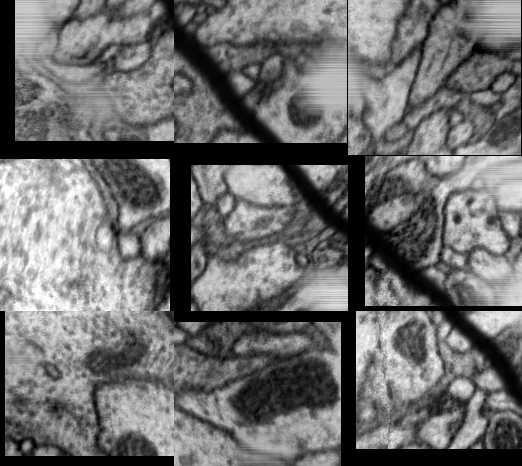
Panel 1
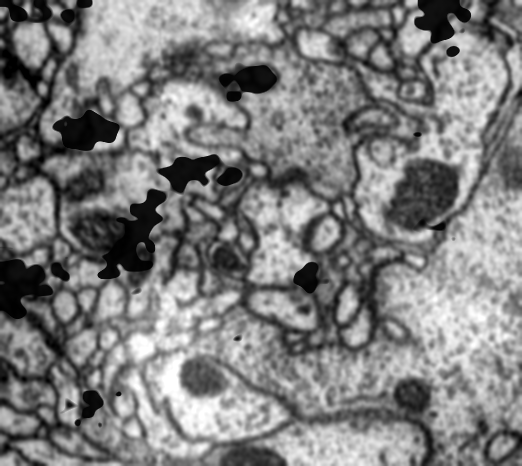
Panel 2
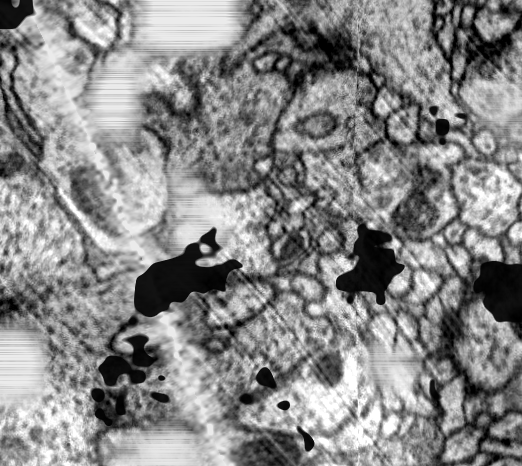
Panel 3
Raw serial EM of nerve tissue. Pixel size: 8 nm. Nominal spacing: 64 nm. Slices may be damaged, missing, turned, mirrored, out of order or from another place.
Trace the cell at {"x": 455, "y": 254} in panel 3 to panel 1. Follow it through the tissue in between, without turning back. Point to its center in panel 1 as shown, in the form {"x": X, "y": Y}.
{"x": 474, "y": 298}

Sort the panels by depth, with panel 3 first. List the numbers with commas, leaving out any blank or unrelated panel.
3, 2, 1

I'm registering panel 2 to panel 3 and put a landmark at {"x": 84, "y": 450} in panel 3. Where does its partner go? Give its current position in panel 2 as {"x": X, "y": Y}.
{"x": 434, "y": 450}

